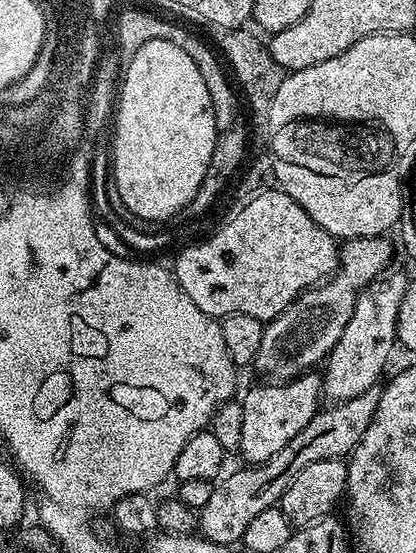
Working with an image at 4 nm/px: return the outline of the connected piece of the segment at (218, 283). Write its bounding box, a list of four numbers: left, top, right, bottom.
[171,188,339,324]

